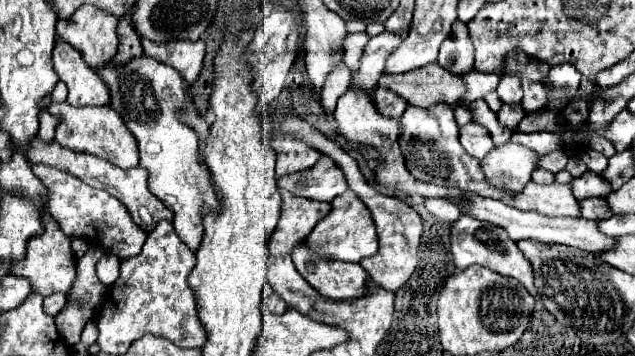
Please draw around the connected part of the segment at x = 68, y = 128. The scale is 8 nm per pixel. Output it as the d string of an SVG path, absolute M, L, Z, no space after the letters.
M51 102L47 110L57 118L55 142L61 144L63 148L103 156L111 164L119 164L121 168L135 168L139 164L137 140L133 138L133 134L129 134L127 126L121 122L121 116L111 106L75 108L69 102Z

